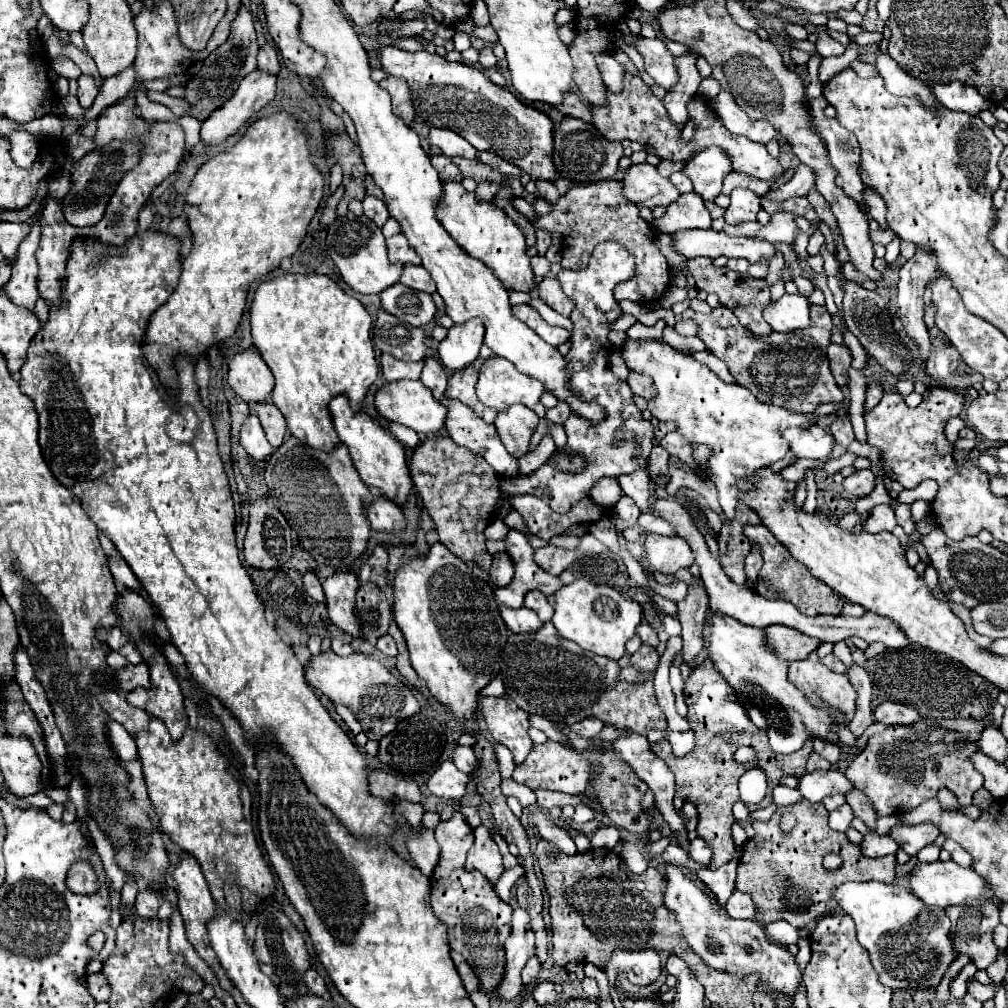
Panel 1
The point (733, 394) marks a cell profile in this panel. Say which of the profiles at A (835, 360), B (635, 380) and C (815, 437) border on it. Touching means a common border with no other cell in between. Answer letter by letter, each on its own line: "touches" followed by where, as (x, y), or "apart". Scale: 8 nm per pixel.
A: apart
B: touches (649, 378)
C: touches (791, 427)

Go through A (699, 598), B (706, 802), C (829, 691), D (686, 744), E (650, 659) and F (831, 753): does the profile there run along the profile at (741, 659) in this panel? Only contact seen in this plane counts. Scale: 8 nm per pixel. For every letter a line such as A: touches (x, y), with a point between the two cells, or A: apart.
A: touches (702, 632)
B: touches (748, 714)
C: touches (814, 696)
D: apart
E: apart
F: touches (830, 742)

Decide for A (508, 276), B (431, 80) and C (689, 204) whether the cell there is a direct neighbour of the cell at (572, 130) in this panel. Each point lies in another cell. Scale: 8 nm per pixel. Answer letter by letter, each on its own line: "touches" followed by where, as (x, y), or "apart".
A: apart
B: touches (552, 154)
C: apart

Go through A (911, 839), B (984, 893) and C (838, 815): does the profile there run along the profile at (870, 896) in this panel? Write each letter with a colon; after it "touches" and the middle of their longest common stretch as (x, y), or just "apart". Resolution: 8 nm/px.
A: apart
B: touches (922, 900)
C: apart

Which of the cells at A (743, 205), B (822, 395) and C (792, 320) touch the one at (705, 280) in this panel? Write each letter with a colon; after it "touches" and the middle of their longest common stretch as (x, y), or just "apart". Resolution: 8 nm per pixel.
A: apart
B: touches (743, 325)
C: touches (765, 319)

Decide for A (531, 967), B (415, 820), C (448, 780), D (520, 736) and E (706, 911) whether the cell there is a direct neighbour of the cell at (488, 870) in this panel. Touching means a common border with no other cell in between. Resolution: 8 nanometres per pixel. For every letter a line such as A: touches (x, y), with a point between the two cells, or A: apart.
A: apart
B: apart
C: apart
D: apart
E: apart

